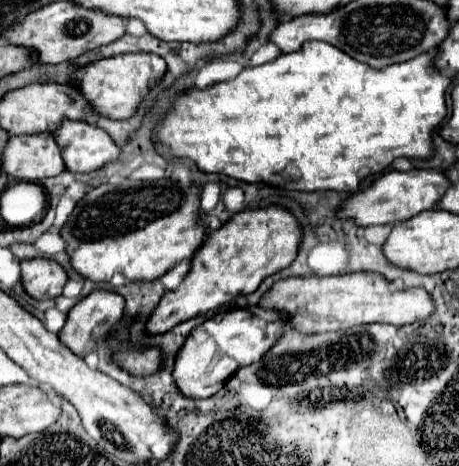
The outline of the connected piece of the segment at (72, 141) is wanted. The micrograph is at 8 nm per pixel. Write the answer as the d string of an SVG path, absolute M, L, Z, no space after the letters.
M65 119L65 123L61 123L53 135L67 171L73 173L97 171L105 163L115 161L121 153L121 149L103 129L85 121Z

